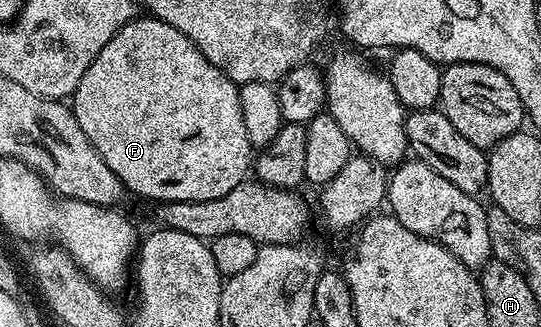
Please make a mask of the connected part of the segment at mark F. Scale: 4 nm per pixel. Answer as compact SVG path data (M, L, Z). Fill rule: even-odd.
M134 17L127 25L123 25L123 29L119 29L119 33L115 33L115 37L111 37L111 41L107 41L107 45L103 45L103 49L99 49L99 57L95 57L95 61L91 61L87 73L83 73L83 81L79 81L79 85L73 90L71 96L75 121L79 121L79 129L83 129L83 133L87 133L87 141L91 141L91 145L95 145L99 157L103 157L103 161L107 161L111 173L115 173L115 177L119 177L126 192L133 194L134 191L135 194L142 195L145 199L153 199L152 201L156 201L158 204L210 201L217 197L223 197L240 183L246 182L248 175L245 174L248 171L250 174L251 164L255 159L255 148L247 137L247 125L243 125L241 92L238 84L231 82L218 67L211 65L211 61L207 61L207 57L203 57L201 50L186 35L179 33L179 29L175 29L175 25L167 25L167 21L162 19L141 18Z

